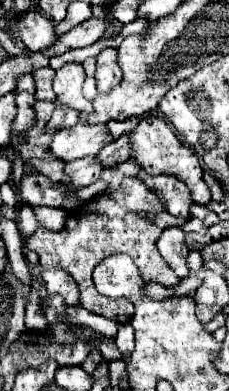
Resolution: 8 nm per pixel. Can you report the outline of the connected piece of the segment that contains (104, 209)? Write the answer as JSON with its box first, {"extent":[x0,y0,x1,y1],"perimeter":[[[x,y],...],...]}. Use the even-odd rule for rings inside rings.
{"extent":[26,195,184,323],"perimeter":[[[100,195],[92,201],[86,201],[86,205],[78,207],[76,211],[72,211],[66,225],[60,231],[52,233],[52,231],[40,227],[34,235],[30,235],[26,239],[26,247],[40,255],[42,267],[64,269],[78,283],[80,305],[84,309],[88,309],[90,313],[108,317],[116,323],[128,323],[132,317],[132,303],[126,299],[108,299],[108,297],[100,295],[92,283],[94,267],[114,253],[126,253],[126,255],[134,257],[134,265],[138,265],[140,277],[144,281],[158,281],[166,287],[174,287],[180,283],[180,277],[170,269],[170,265],[166,265],[166,261],[162,261],[162,257],[156,249],[156,239],[160,237],[160,233],[166,227],[170,227],[170,225],[180,227],[182,223],[184,223],[182,219],[172,217],[170,213],[160,213],[156,217],[156,221],[150,223],[146,217],[122,209],[108,195]]]}

